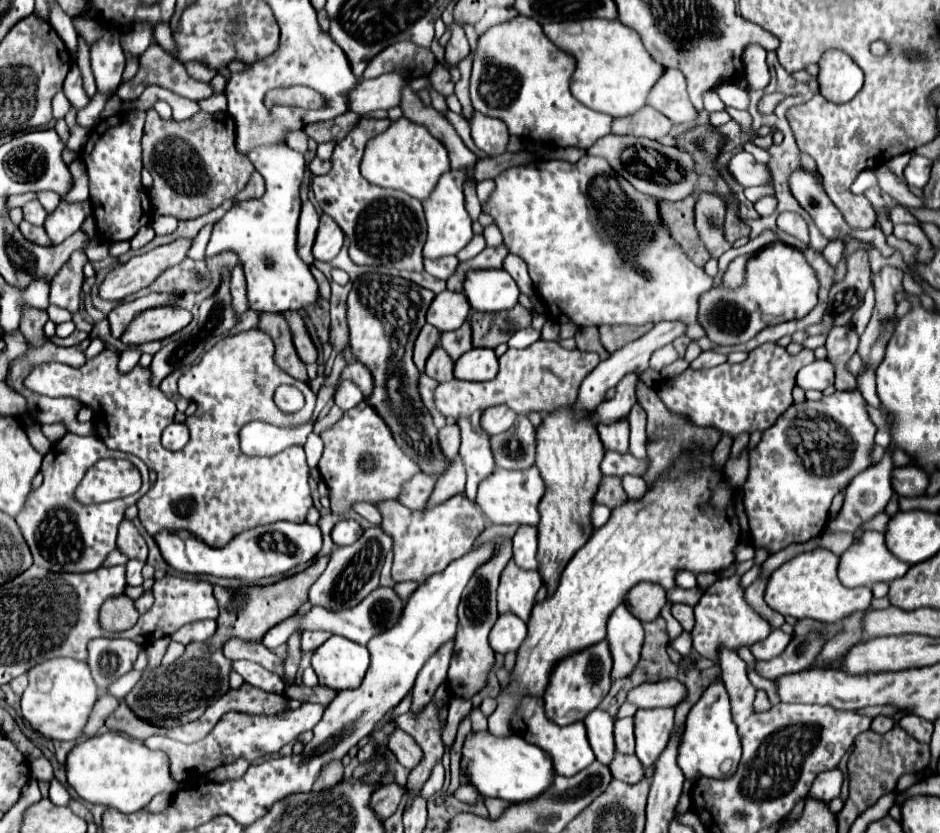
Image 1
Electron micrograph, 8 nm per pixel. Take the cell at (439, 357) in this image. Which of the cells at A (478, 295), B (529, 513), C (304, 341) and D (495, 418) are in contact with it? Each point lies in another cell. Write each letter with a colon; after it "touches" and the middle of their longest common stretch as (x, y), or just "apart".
A: apart
B: apart
C: apart
D: apart

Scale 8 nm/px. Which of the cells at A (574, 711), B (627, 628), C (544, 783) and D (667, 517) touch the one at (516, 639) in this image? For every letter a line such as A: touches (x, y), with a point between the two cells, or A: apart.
A: apart
B: apart
C: apart
D: touches (525, 637)

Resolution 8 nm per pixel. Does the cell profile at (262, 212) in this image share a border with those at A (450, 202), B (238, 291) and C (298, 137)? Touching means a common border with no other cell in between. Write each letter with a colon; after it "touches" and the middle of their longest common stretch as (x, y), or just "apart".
A: apart
B: touches (246, 283)
C: touches (294, 148)

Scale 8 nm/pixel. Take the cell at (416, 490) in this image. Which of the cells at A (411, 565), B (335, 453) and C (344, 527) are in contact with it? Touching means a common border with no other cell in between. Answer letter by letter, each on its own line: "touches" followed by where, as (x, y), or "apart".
A: touches (409, 507)
B: touches (407, 483)
C: apart

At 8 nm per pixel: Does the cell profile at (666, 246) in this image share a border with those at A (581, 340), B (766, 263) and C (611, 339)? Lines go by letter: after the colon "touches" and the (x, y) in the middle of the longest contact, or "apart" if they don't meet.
A: touches (589, 326)
B: touches (697, 312)
C: touches (626, 324)

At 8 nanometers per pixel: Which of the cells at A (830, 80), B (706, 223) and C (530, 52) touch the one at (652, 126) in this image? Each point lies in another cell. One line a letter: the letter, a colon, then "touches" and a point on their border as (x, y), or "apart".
A: apart
B: apart
C: touches (611, 125)

